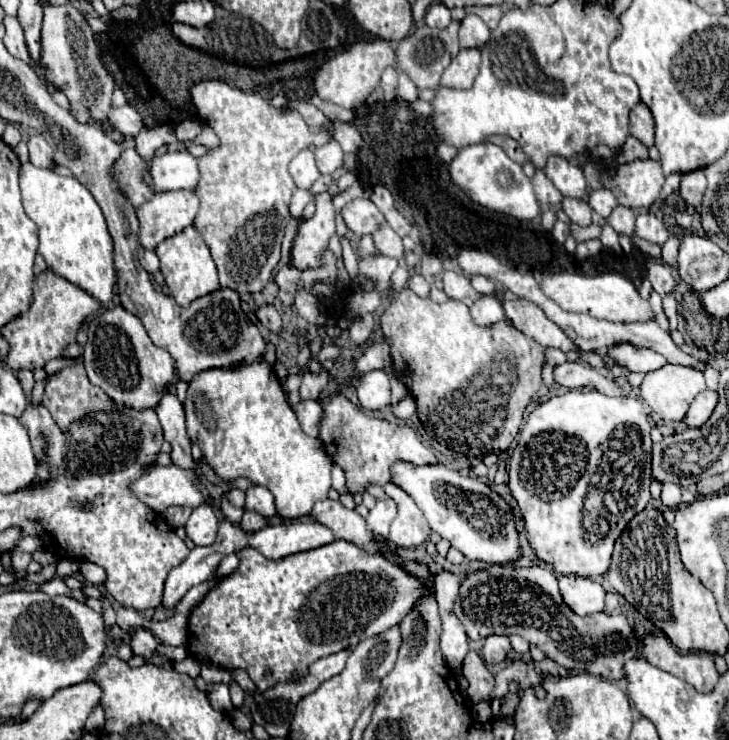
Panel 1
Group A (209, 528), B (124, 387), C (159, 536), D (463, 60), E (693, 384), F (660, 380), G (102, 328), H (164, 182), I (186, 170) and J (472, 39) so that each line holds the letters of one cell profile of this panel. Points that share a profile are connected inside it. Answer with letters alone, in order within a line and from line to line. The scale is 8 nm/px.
A
B G
C
D
E F
H I
J

